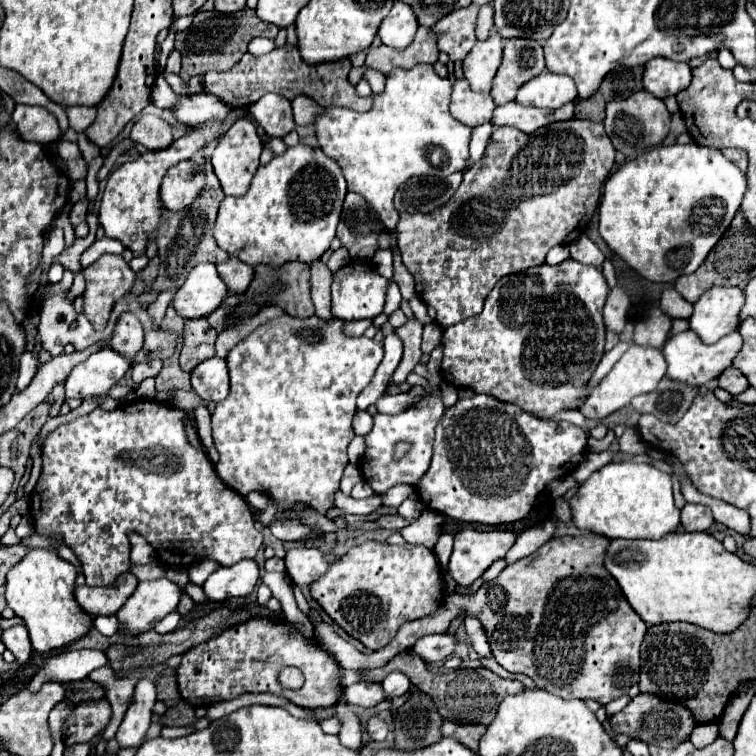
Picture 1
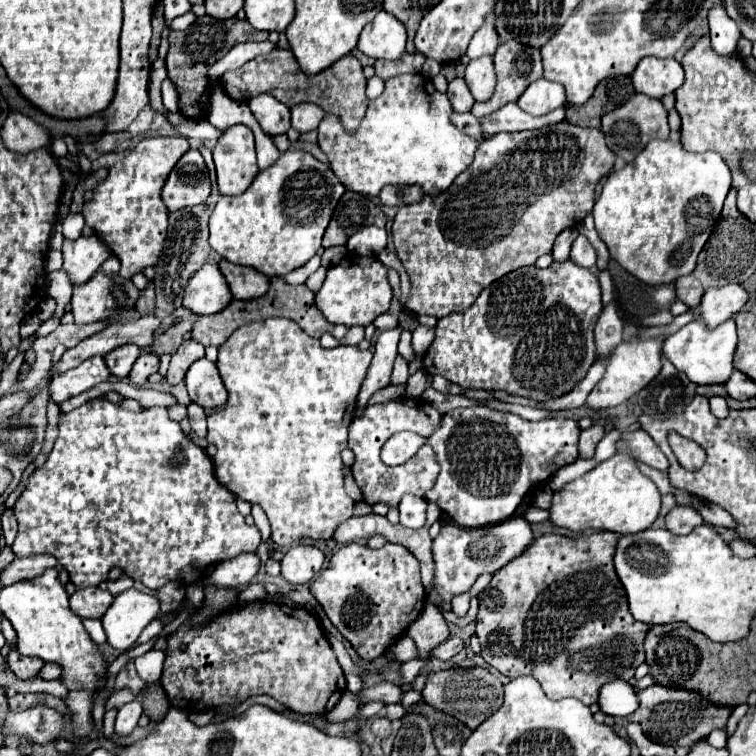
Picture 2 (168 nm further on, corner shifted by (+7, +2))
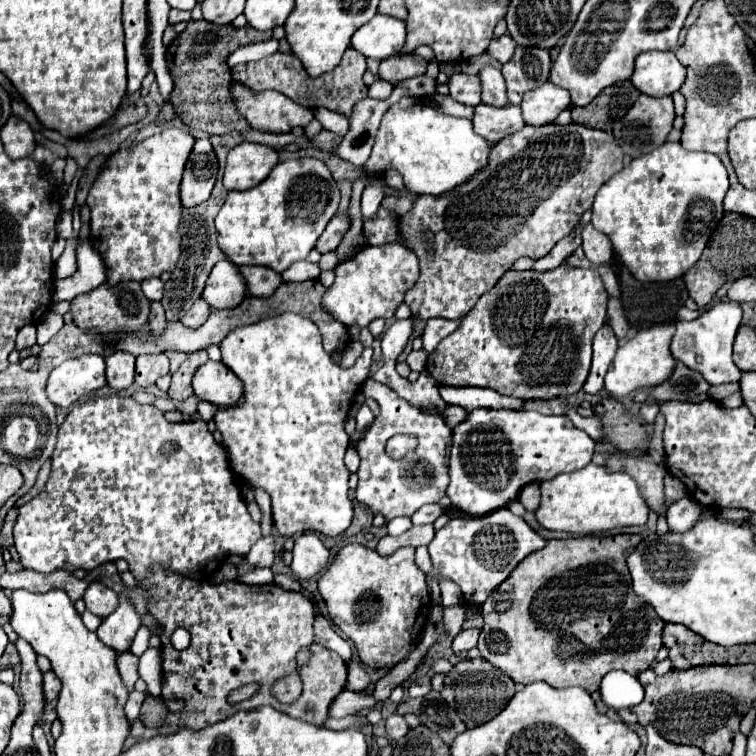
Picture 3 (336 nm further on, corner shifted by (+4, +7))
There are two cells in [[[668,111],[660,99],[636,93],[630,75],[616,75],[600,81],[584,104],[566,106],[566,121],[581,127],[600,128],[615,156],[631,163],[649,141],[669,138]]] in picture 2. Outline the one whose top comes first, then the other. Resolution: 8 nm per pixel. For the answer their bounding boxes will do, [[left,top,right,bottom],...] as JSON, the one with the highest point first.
[[566,75,635,128],[600,92,669,163]]

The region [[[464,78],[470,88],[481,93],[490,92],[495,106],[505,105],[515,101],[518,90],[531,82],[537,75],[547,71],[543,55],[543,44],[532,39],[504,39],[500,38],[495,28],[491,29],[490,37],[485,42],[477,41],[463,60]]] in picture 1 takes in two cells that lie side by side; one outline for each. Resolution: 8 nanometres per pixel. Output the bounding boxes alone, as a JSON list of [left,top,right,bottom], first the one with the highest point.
[[463,28,504,91],[489,38,547,106]]

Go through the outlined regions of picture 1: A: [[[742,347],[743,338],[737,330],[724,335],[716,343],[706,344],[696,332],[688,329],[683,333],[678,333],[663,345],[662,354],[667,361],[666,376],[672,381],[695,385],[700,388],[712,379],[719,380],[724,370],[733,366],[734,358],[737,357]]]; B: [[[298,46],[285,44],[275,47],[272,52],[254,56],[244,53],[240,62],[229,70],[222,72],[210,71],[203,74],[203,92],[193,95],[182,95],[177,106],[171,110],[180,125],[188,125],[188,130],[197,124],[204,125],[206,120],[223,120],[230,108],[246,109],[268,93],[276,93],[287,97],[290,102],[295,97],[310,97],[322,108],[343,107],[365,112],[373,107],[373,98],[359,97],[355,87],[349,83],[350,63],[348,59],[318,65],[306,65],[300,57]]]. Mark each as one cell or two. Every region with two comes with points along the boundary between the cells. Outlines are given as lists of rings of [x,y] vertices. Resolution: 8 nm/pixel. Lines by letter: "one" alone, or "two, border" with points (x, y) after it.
A: one
B: two, border (203, 92), (209, 92), (218, 96), (231, 107)

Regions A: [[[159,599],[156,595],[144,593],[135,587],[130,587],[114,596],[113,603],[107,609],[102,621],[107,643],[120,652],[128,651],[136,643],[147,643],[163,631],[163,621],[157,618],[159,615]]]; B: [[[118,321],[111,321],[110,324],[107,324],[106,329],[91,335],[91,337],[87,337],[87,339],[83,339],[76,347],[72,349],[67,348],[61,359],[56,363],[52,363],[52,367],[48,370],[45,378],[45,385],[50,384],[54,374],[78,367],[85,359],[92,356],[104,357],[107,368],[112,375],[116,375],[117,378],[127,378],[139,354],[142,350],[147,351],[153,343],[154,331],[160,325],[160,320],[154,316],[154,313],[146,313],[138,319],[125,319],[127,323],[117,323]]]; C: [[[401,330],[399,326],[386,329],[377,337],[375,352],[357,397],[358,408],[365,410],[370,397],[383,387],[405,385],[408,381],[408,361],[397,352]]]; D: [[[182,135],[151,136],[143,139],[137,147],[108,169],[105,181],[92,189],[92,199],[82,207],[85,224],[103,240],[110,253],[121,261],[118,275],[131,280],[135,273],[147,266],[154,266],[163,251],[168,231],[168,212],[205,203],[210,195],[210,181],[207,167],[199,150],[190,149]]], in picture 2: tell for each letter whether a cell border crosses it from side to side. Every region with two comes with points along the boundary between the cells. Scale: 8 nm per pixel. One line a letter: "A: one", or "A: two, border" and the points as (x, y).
A: two, border (156, 618), (153, 618), (145, 626), (136, 642)
B: two, border (141, 350), (133, 342), (127, 342), (118, 345), (103, 356)
C: two, border (398, 354), (393, 360), (389, 375), (391, 383)
D: two, border (189, 149), (176, 161), (168, 172), (160, 189), (160, 198), (168, 211)

